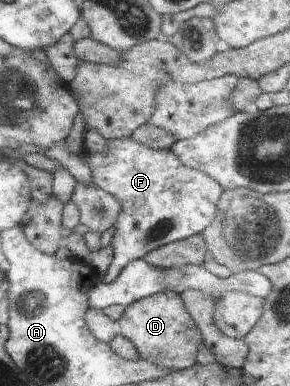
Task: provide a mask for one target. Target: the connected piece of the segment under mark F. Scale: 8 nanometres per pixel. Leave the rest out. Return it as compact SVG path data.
M108 139L104 152L83 151L85 163L92 169L93 183L102 192L114 195L121 204L121 213L115 222L116 230L111 240L112 262L104 282L114 281L120 271L133 260L142 259L149 252L171 243L200 234L214 220L216 205L223 188L202 171L184 166L171 149L153 149L128 139Z

